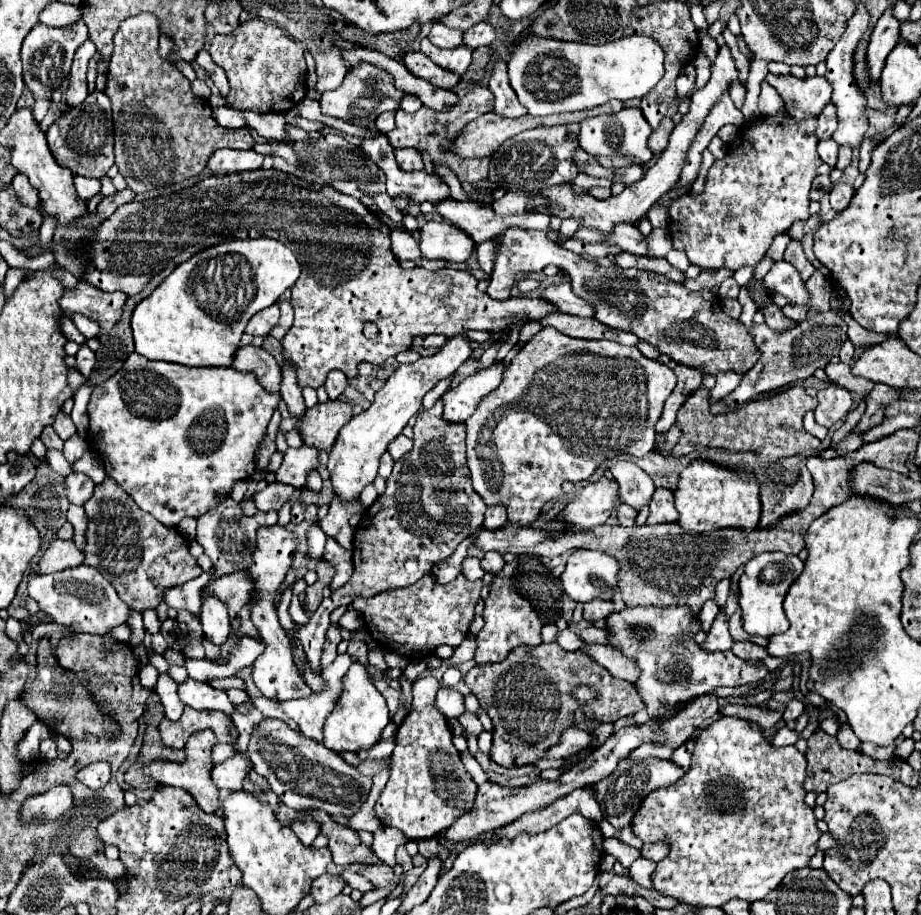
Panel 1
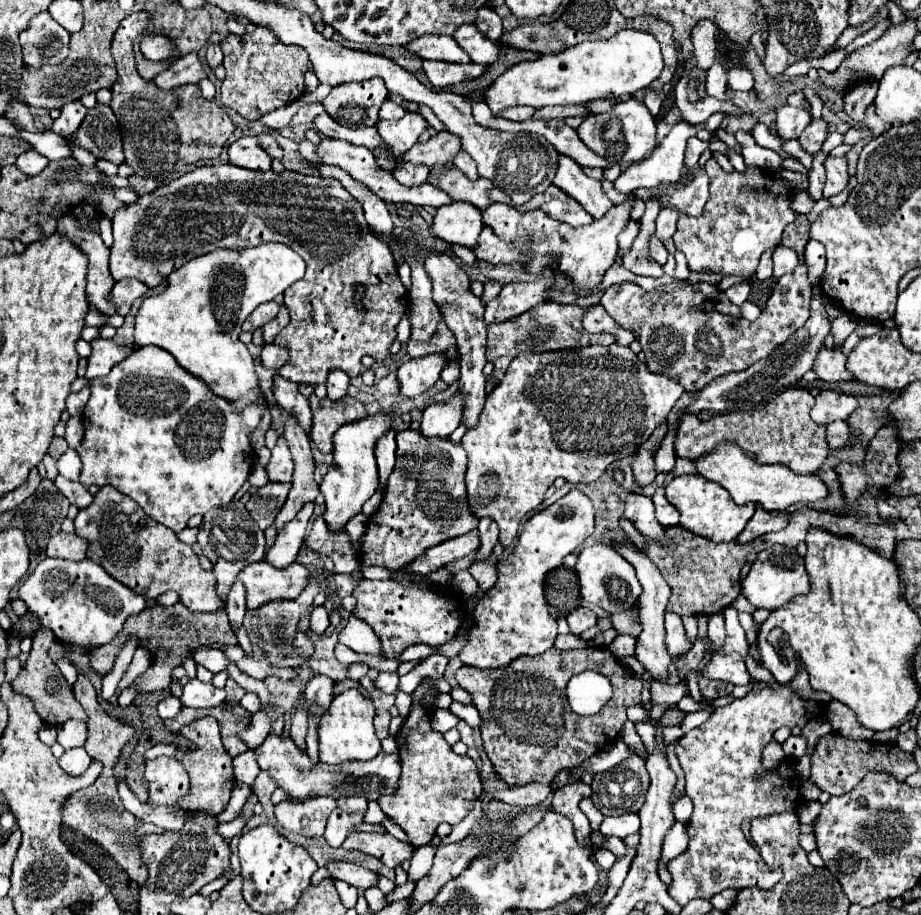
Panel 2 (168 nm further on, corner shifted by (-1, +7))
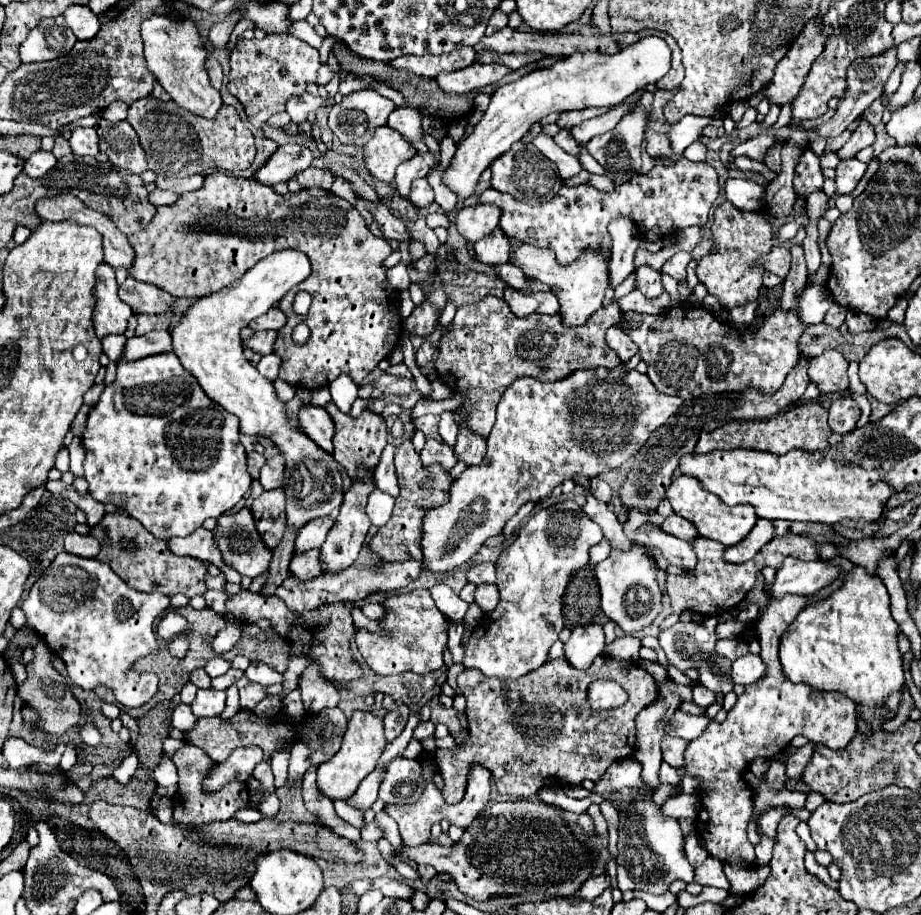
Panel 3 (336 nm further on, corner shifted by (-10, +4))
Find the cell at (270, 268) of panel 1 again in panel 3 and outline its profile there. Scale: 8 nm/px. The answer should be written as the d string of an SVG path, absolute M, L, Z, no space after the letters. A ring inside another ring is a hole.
M291 249L275 251L251 267L241 279L233 281L219 293L199 299L171 331L173 351L181 365L199 381L205 395L221 405L227 413L239 417L241 433L259 435L273 441L279 453L285 457L283 491L287 497L285 513L287 525L299 531L307 521L327 517L343 501L341 469L331 453L323 451L303 429L289 423L287 409L277 397L273 381L265 379L257 367L253 367L245 355L239 331L249 325L251 319L267 313L279 303L279 299L295 285L307 279L311 273L309 259Z

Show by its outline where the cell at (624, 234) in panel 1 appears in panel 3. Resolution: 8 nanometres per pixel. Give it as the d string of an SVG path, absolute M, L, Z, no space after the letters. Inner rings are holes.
M687 251L675 253L675 255L663 265L663 273L669 273L677 283L683 283L683 281L687 279L685 267L687 267L689 261L691 261L691 253L687 253Z

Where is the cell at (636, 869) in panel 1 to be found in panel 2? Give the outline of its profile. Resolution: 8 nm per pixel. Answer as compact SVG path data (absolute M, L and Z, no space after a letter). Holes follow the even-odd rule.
M608 838L608 840L606 840L606 844L604 844L604 848L606 848L606 850L610 850L610 852L614 852L618 860L626 856L626 846L624 846L624 842L622 842L620 838Z

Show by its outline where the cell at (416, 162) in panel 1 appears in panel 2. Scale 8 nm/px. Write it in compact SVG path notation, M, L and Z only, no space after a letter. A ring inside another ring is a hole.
M398 162L394 178L398 178L398 182L404 186L420 186L426 182L428 170L428 166L410 166L410 162Z

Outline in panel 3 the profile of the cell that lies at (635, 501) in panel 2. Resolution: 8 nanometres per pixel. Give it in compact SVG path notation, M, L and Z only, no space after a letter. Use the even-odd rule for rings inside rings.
M651 525L647 529L647 537L649 537L649 543L651 547L659 549L661 555L671 563L671 565L679 565L679 567L685 567L685 569L695 569L697 565L697 557L695 557L695 551L693 551L693 545L687 543L687 541L681 541L665 531L661 531L659 527Z

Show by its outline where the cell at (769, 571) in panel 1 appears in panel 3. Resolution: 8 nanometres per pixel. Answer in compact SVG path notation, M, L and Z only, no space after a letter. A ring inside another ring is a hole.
M787 557L783 567L777 571L775 583L771 585L771 597L779 599L787 593L815 595L823 587L831 585L839 573L841 569L829 565L827 561L801 561Z

